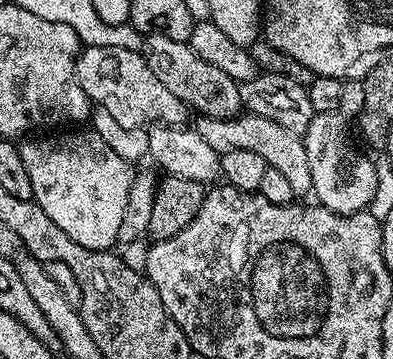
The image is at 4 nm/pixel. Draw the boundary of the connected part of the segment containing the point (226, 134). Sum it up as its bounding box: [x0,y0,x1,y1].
[194,112,312,195]

